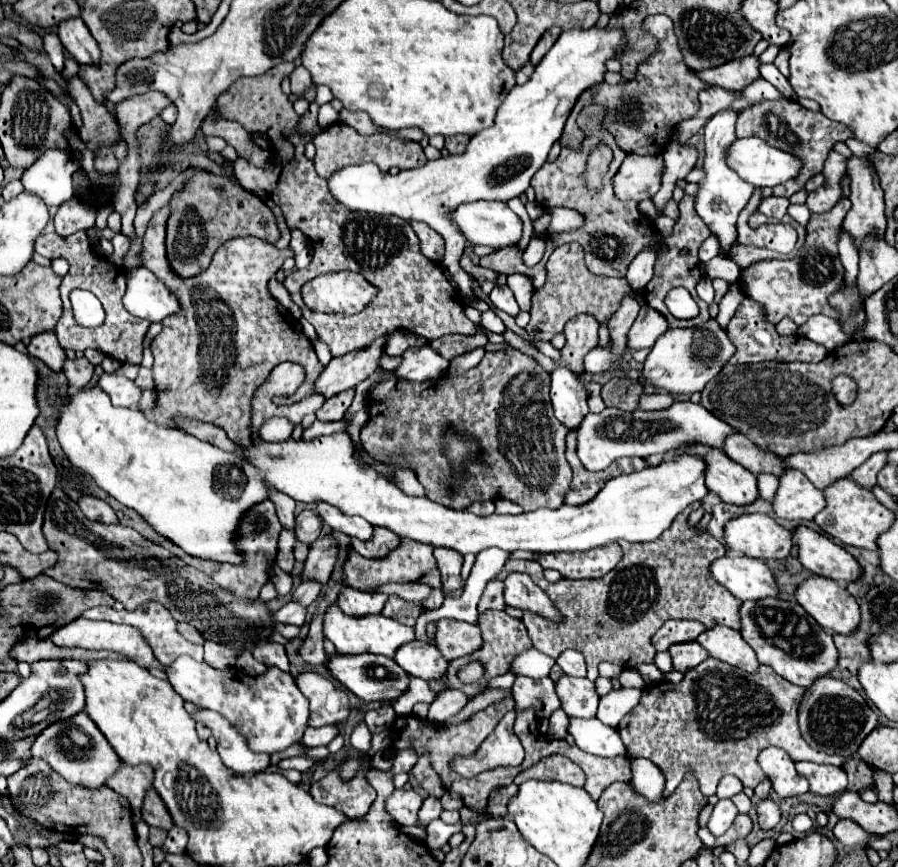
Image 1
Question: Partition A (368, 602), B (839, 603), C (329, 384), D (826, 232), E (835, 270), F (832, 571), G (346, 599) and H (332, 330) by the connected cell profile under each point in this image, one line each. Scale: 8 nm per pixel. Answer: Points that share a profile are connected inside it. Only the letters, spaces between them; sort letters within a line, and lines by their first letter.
A G
B
C
D E
F
H

